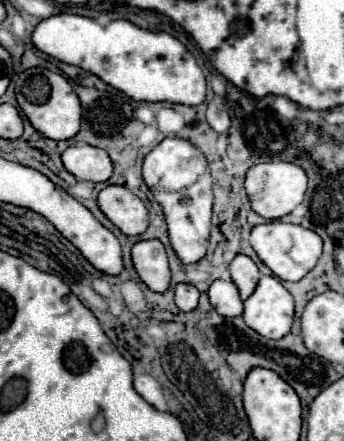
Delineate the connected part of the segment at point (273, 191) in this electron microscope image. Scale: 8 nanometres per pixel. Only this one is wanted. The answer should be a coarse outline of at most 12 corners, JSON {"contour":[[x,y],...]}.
{"contour":[[259,163],[245,189],[255,213],[281,219],[303,201],[307,173]]}

